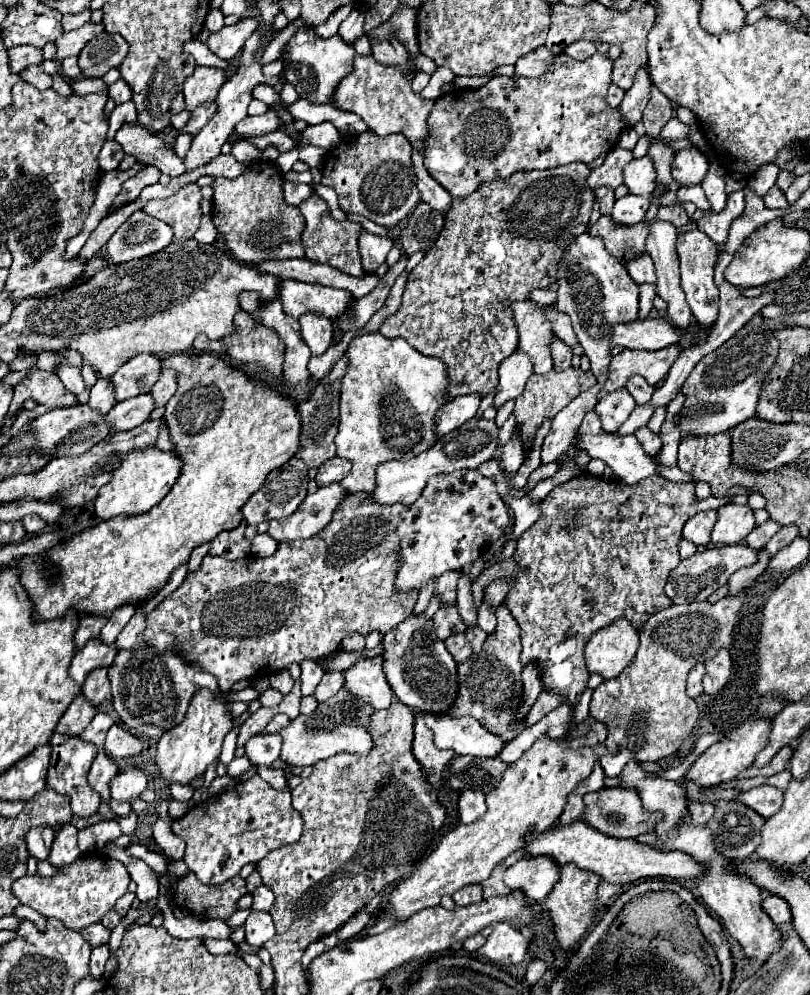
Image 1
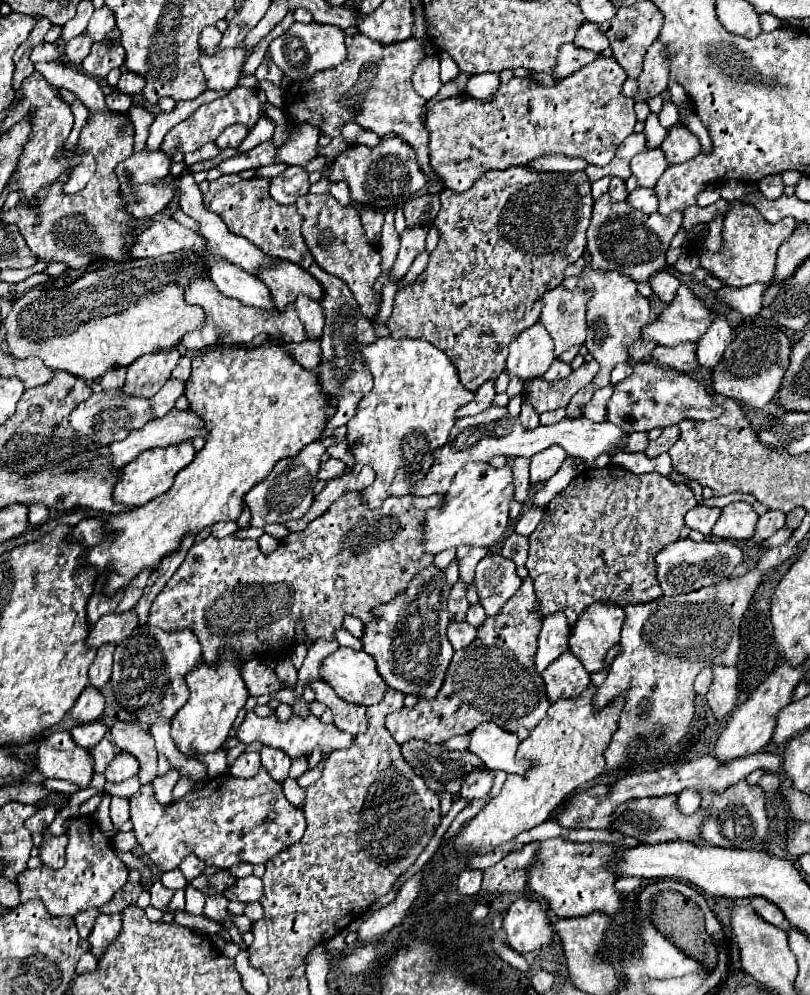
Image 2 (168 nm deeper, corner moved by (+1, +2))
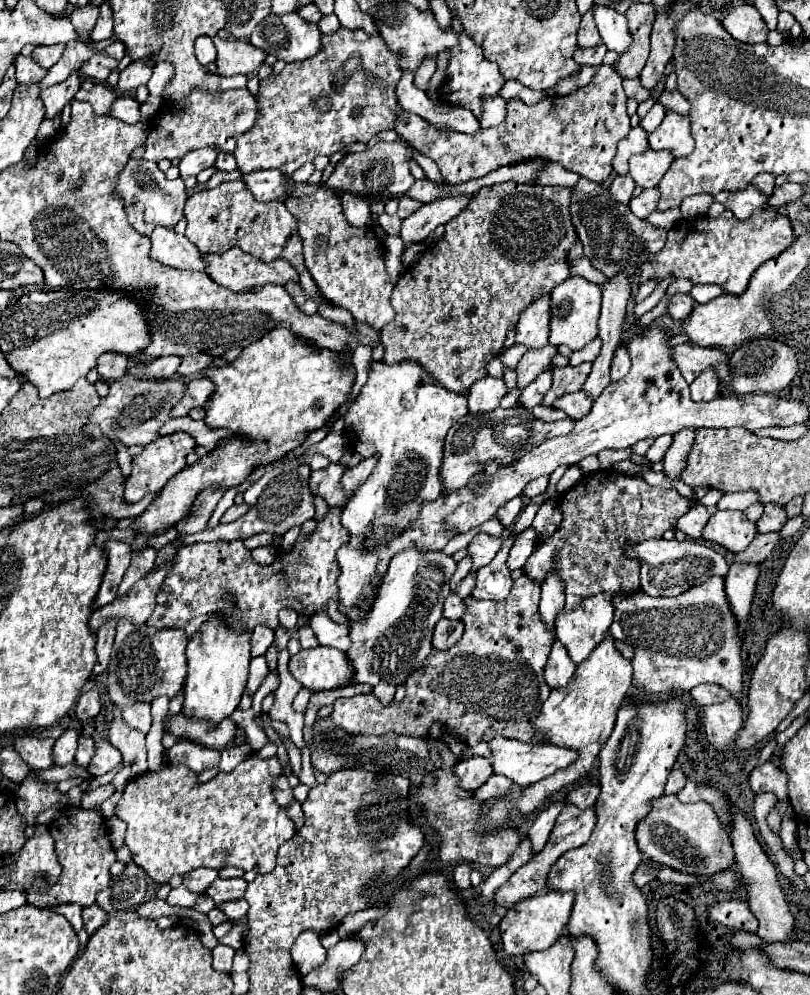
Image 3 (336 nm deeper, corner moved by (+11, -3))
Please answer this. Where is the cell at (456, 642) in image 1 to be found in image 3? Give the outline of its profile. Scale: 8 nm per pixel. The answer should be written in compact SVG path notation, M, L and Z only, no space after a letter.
M440 618L440 622L434 628L434 640L432 646L438 650L448 650L450 646L454 646L464 632L464 624L462 622L452 622L448 618Z

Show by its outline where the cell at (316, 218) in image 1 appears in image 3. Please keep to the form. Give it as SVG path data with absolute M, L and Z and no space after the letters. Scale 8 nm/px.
M320 188L304 198L288 198L286 208L298 218L298 232L304 244L304 262L320 292L328 302L346 308L356 322L368 324L374 330L386 326L394 318L390 306L392 284L384 270L384 248L372 226L348 226L340 196L328 188Z

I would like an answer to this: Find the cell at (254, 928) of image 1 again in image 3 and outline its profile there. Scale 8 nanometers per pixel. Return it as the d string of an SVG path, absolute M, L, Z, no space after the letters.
M242 898L242 900L234 900L234 902L220 904L218 908L222 908L232 922L236 922L236 920L240 920L242 916L246 916L246 912L248 912L248 902Z

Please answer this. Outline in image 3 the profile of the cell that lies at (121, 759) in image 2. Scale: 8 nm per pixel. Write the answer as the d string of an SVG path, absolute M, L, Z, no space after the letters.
M98 740L96 742L96 754L94 754L88 770L94 776L102 776L102 774L114 770L120 762L122 762L120 750L116 750L108 740Z

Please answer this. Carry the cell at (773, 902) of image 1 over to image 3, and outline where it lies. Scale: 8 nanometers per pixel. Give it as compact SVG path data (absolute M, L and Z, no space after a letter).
M728 900L722 904L710 906L710 918L736 932L752 932L754 934L758 930L756 916L748 908L748 904L742 900Z

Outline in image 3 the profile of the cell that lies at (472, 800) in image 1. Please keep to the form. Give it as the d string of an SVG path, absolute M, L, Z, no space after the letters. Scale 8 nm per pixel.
M462 756L458 760L458 766L456 766L454 774L458 776L458 786L460 788L464 788L468 792L474 792L482 784L486 784L486 780L492 776L492 766L490 766L488 758Z

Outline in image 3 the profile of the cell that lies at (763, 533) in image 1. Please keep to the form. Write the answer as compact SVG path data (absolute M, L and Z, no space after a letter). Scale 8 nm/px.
M764 506L764 514L762 518L756 522L758 534L766 534L766 532L778 532L786 522L786 512L782 506Z

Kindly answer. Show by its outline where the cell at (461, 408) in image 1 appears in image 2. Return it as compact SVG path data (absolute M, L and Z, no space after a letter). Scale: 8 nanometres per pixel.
M486 381L486 385L482 385L478 391L476 391L476 397L472 403L464 405L462 409L458 409L458 417L466 417L466 415L478 415L482 413L484 409L488 409L492 405L496 397L496 389L494 389L494 381Z

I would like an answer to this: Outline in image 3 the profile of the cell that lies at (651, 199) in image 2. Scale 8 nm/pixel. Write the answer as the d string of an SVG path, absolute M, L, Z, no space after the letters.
M650 188L650 190L642 190L640 196L630 200L630 210L638 216L638 218L648 218L654 210L656 210L656 202L660 198L658 188Z

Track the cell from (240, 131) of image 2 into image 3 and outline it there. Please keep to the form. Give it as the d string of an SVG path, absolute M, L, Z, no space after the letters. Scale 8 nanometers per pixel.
M206 146L200 150L192 150L190 154L186 154L180 162L180 176L188 178L188 176L196 176L198 172L202 172L204 168L214 166L216 158L218 158L220 150L216 146Z

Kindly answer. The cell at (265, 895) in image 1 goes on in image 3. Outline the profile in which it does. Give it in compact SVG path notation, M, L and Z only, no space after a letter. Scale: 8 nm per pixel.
M216 878L216 880L206 888L204 894L208 894L210 898L214 898L216 904L222 904L222 902L232 902L232 900L244 898L246 888L248 888L248 882L246 882L244 878L234 878L234 880Z

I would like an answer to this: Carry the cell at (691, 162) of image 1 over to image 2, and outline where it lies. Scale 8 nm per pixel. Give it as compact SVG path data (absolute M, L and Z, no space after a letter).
M676 123L668 129L668 137L662 141L660 147L666 153L666 159L670 165L690 161L702 149L698 137L694 133L690 133L682 123Z

